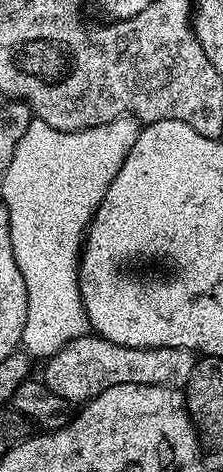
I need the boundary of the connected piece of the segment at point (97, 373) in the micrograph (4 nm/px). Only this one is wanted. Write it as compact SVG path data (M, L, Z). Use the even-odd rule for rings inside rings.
M88 333L69 341L56 353L46 360L47 367L41 374L41 382L57 397L65 397L73 405L87 403L93 397L105 393L105 389L113 389L113 385L157 385L158 387L186 388L189 377L193 377L196 352L187 351L184 347L126 347L117 345L108 339L100 339L94 333Z

